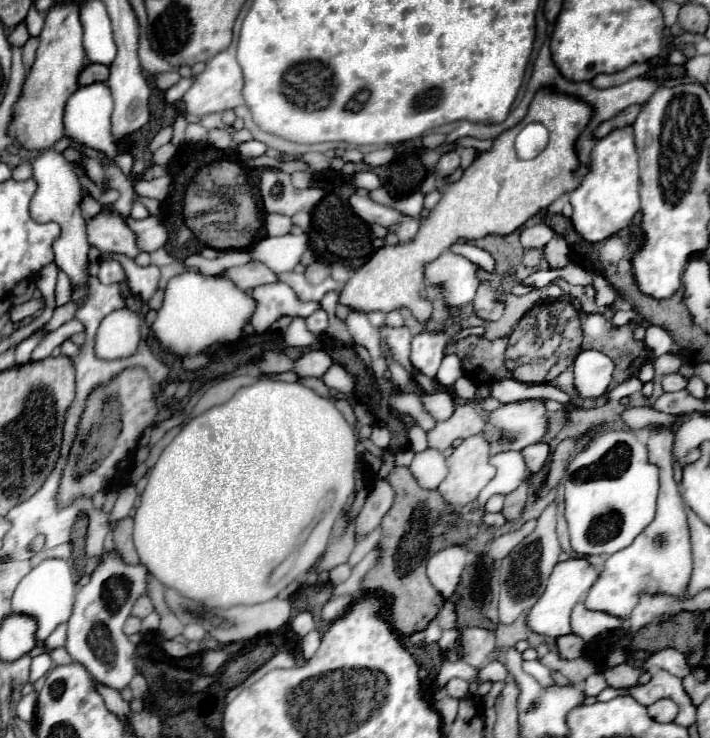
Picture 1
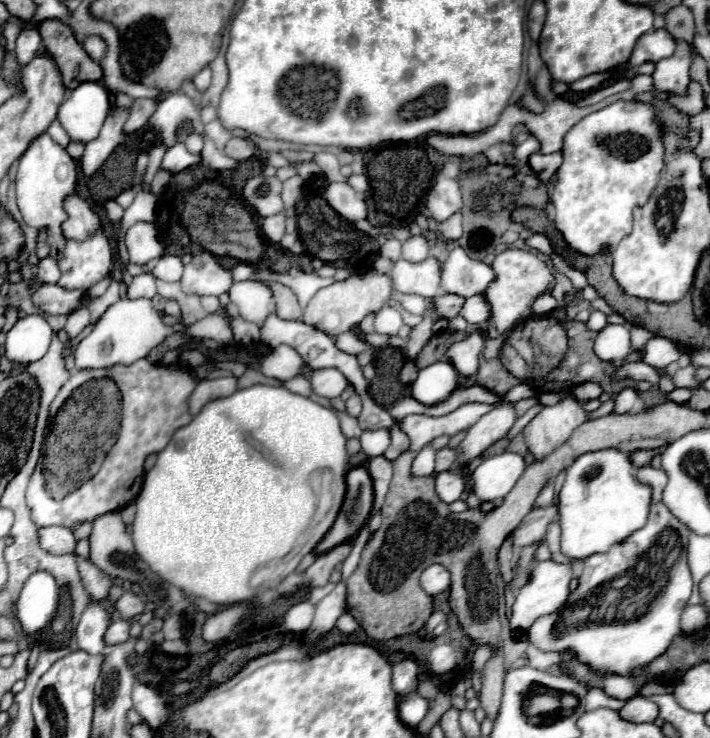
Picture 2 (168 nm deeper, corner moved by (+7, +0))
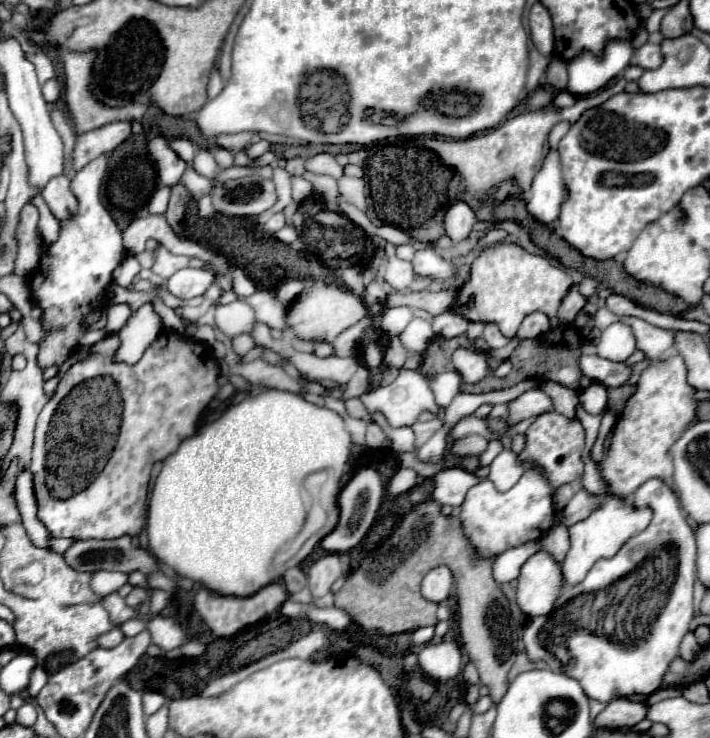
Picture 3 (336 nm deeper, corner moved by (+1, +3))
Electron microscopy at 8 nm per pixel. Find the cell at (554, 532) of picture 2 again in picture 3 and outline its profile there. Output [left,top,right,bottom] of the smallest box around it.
[540,526,570,562]

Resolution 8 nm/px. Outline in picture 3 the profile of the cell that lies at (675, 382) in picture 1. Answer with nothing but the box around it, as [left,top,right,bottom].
[580,354,632,388]

